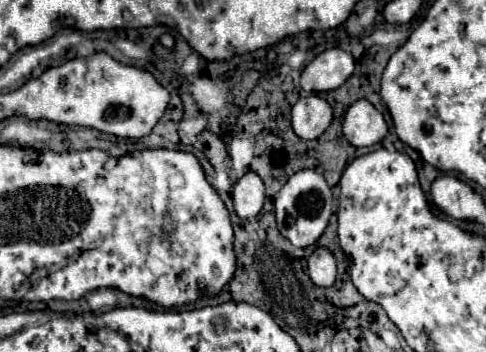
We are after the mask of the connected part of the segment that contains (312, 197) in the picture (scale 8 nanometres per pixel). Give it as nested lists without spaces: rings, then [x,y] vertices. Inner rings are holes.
[[[299,170],[295,172],[287,184],[275,196],[275,214],[277,214],[277,228],[279,232],[297,248],[313,246],[319,236],[325,232],[325,226],[331,216],[331,188],[327,186],[325,178],[315,170]]]

